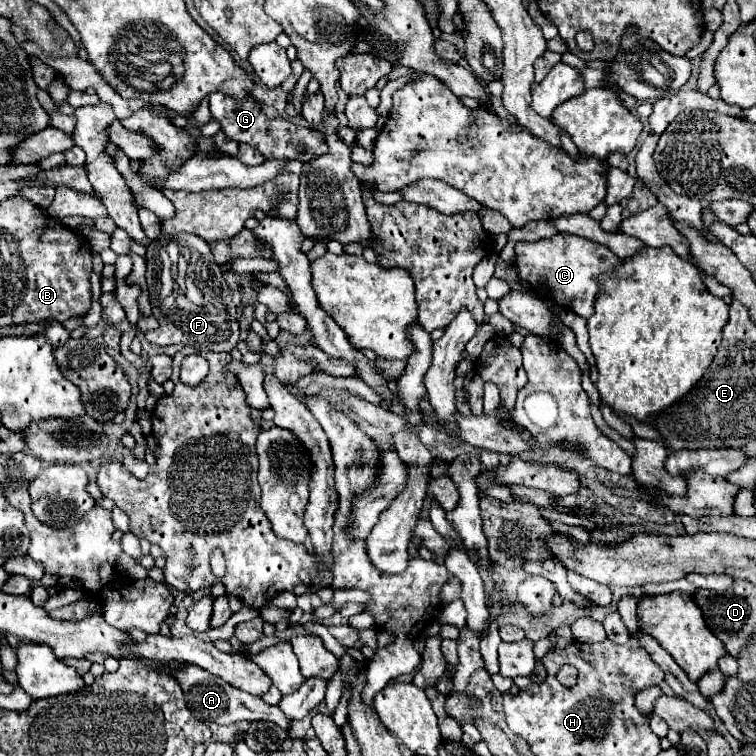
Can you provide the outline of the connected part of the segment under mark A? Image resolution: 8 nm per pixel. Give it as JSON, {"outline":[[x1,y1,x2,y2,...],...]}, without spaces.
{"outline":[[184,663,186,669,182,669,182,673,178,673,178,683,184,691,184,701,188,705,188,709,192,711,194,717,198,717,200,721,208,721,208,723,218,723,218,725,232,725,232,723,240,723,240,721,274,721,276,725,280,725,282,729,290,729,290,721,286,719,286,715,282,715,282,711,276,705,268,705,264,703,260,697,254,697,242,689,236,689,232,685,228,685,226,681,222,681,216,675,210,675,206,669]]}

